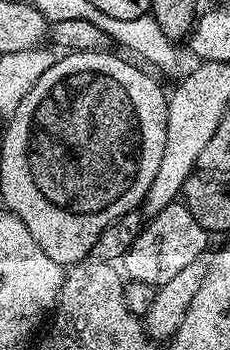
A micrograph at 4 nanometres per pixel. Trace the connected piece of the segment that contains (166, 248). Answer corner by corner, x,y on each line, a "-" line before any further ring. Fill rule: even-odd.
182,201
165,205
161,213
150,216
144,222
143,232
123,256
121,263
125,268
126,278
145,281
145,285
153,285
158,289
161,285
165,285
165,281
177,277
177,273
181,273
185,265
193,265
204,258
203,250
207,247
207,239
209,239
208,231
197,225
197,217
189,213
189,209

